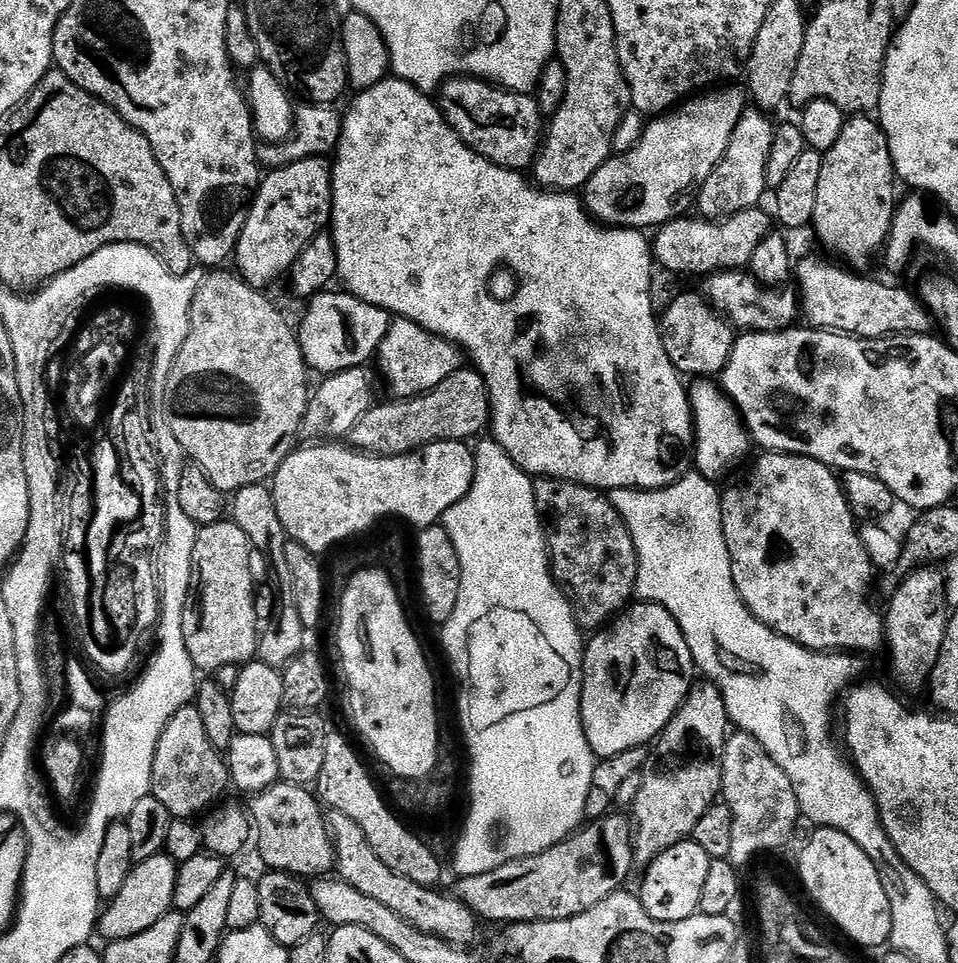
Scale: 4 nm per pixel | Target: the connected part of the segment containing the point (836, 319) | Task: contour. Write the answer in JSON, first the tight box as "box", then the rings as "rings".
{"box":[794,256,933,340],"rings":[[[812,256],[795,261],[794,284],[798,289],[802,320],[807,327],[842,332],[863,340],[883,340],[885,336],[894,335],[922,336],[933,331],[932,318],[915,291],[907,292],[904,288],[871,280],[864,276],[868,274],[857,274],[836,264],[815,260]]]}

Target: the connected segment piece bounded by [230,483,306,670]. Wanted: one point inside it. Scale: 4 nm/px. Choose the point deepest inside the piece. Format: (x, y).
(253, 509)

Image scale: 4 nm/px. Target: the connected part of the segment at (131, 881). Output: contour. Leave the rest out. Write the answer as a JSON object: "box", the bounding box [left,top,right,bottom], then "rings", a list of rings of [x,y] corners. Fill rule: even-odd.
{"box":[98,854,176,941],"rings":[[[166,854],[146,858],[146,862],[136,864],[130,878],[122,886],[122,891],[107,901],[106,907],[98,917],[99,935],[105,936],[105,941],[134,938],[134,934],[142,934],[142,930],[150,930],[158,918],[173,911],[174,884],[176,882],[176,861]]]}

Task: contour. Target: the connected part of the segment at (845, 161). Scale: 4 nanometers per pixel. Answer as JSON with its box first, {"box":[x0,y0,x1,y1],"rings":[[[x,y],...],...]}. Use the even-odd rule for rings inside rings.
{"box":[811,115,898,270],"rings":[[[849,115],[834,146],[830,146],[830,150],[823,153],[823,157],[822,175],[818,178],[818,203],[814,206],[811,227],[816,228],[816,236],[820,239],[821,246],[829,248],[834,255],[841,256],[836,258],[843,261],[845,265],[856,270],[867,269],[864,267],[871,262],[872,255],[876,251],[877,255],[887,245],[892,220],[896,216],[898,207],[898,195],[896,196],[898,177],[896,168],[892,165],[888,135],[871,115]]]}

